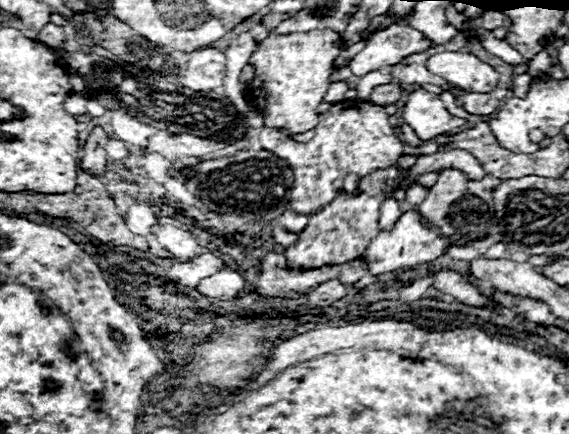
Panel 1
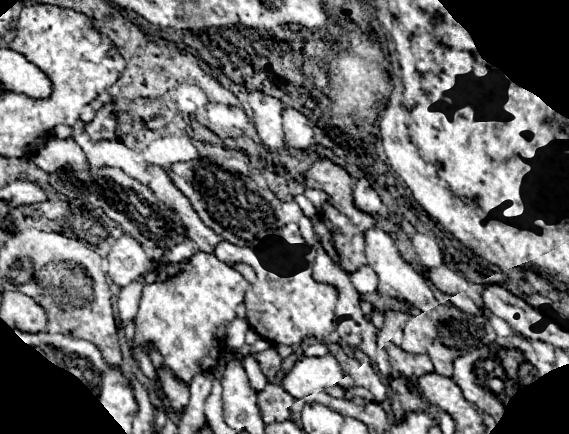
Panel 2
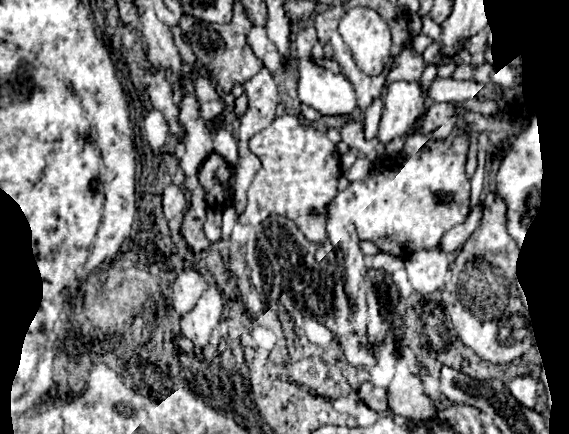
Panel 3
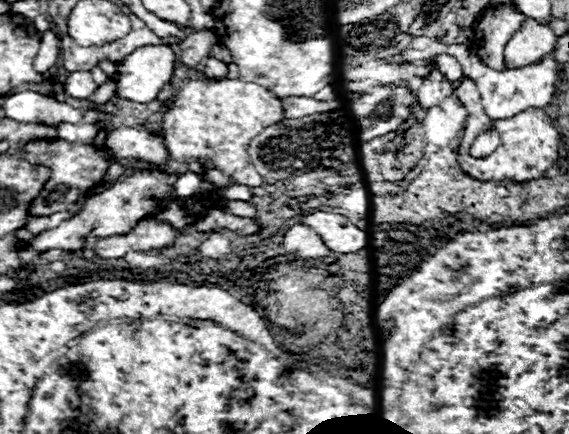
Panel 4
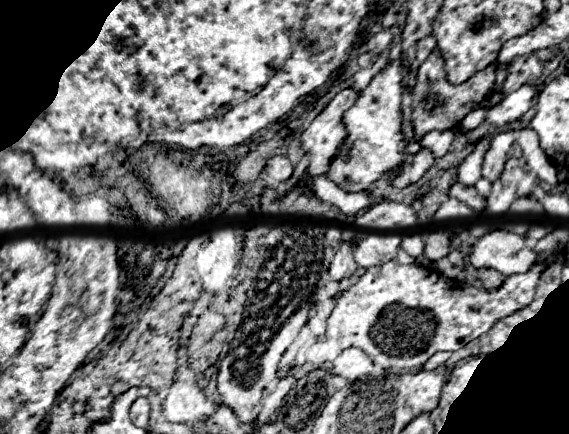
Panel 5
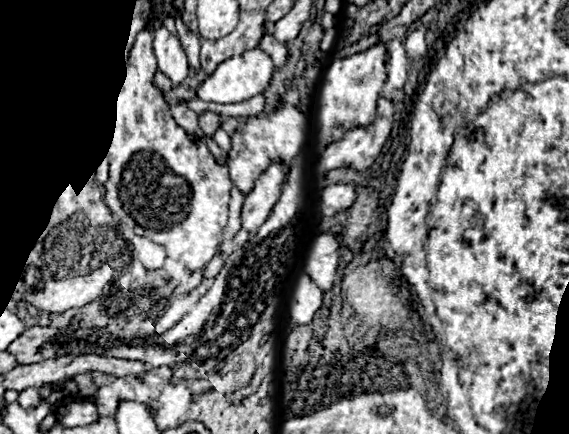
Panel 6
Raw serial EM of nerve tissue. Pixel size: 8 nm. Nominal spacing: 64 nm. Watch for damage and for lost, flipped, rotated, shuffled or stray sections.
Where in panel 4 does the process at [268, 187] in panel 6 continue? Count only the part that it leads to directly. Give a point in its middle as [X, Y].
[295, 108]

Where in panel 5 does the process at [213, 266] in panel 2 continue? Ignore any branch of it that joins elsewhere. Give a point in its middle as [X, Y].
[373, 313]

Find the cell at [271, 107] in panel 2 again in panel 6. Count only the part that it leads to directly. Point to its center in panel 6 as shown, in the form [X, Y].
[303, 297]

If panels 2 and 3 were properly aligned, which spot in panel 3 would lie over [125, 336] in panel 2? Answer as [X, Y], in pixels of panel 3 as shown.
[470, 215]

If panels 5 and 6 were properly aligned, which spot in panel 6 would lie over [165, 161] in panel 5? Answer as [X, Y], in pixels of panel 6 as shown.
[405, 303]

